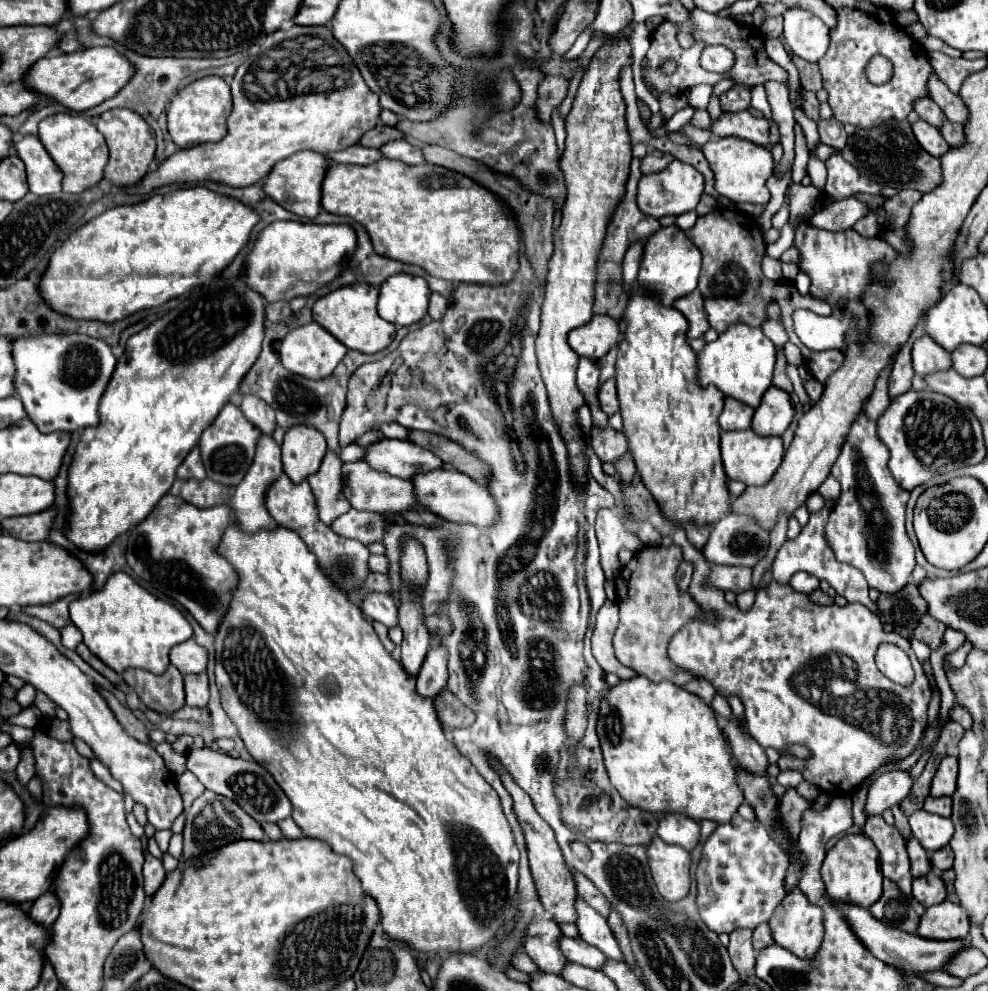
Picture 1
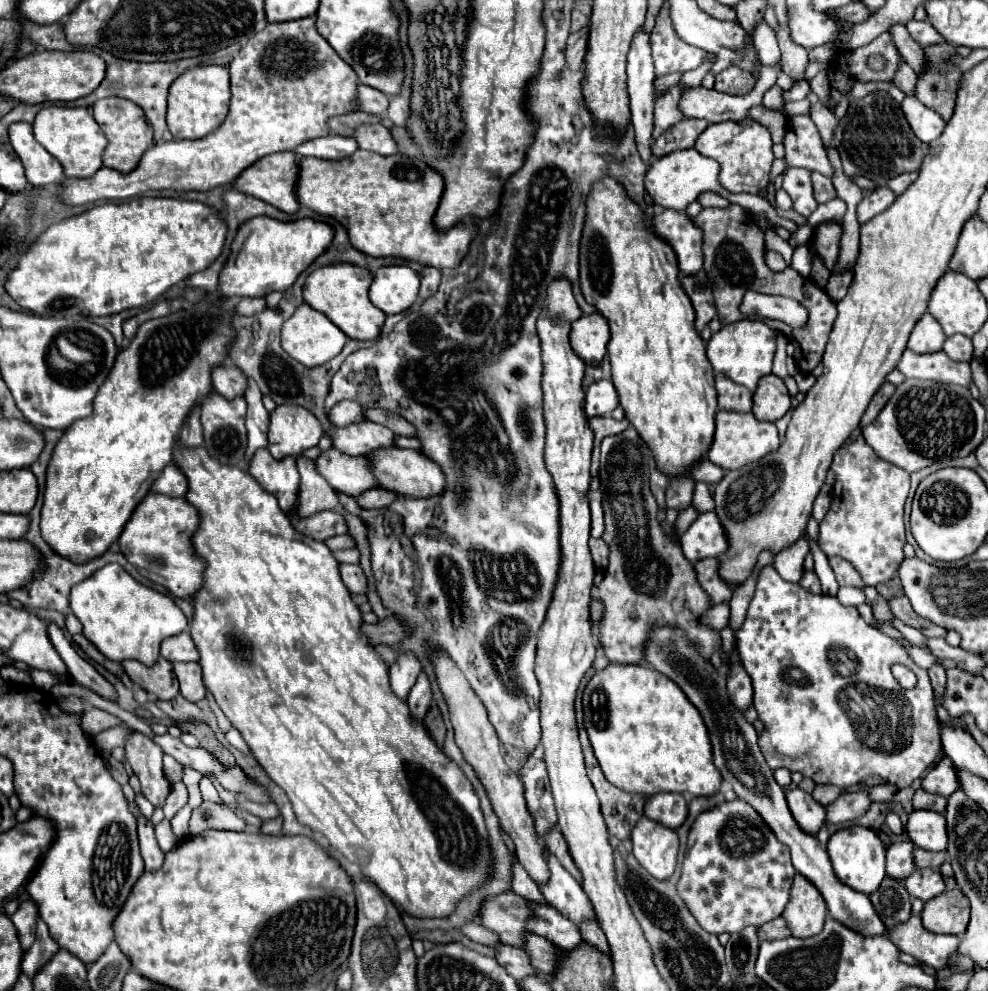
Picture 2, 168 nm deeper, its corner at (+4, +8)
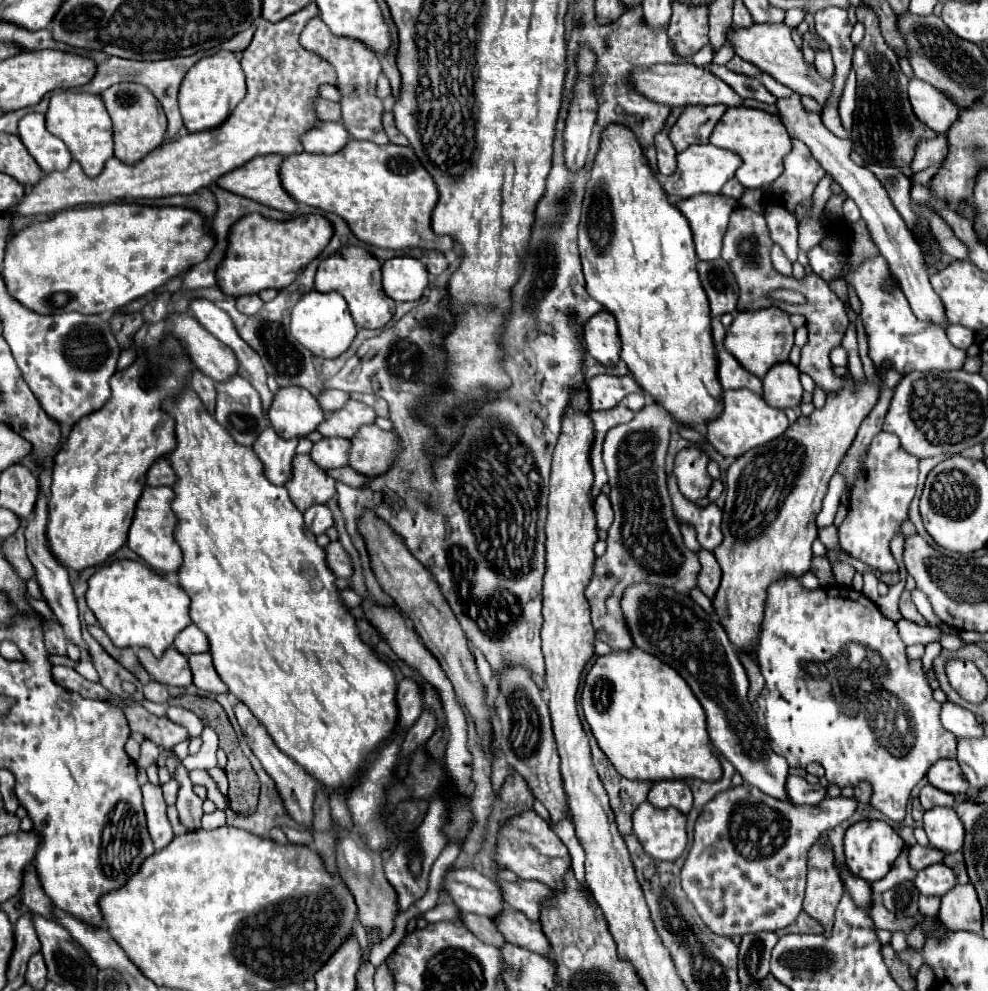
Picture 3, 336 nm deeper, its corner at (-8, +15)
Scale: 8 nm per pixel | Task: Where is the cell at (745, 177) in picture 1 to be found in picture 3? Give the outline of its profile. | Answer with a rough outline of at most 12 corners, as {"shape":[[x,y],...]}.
{"shape":[[726,109],[710,143],[742,157],[750,189],[776,181],[792,149],[776,115]]}

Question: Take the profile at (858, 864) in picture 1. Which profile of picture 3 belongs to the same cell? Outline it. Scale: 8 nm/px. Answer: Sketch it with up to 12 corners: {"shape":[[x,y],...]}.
{"shape":[[858,821],[844,835],[852,875],[870,883],[894,865],[902,837],[886,821]]}

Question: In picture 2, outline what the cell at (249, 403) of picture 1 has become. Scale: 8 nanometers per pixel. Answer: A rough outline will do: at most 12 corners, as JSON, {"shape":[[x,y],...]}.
{"shape":[[232,364],[212,370],[212,386],[232,400],[244,396],[248,378]]}

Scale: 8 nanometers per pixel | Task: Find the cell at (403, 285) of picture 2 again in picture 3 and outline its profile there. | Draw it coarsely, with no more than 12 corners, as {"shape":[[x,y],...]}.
{"shape":[[414,257],[382,265],[382,285],[394,301],[418,301],[428,271]]}

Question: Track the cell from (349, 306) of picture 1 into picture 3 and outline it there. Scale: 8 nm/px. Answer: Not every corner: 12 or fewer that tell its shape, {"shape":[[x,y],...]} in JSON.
{"shape":[[364,247],[320,261],[316,289],[340,293],[356,327],[394,317],[380,261]]}

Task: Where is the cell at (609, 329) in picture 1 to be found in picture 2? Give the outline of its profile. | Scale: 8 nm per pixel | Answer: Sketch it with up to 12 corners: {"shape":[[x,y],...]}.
{"shape":[[598,312],[572,324],[570,346],[586,364],[602,362],[608,320]]}

